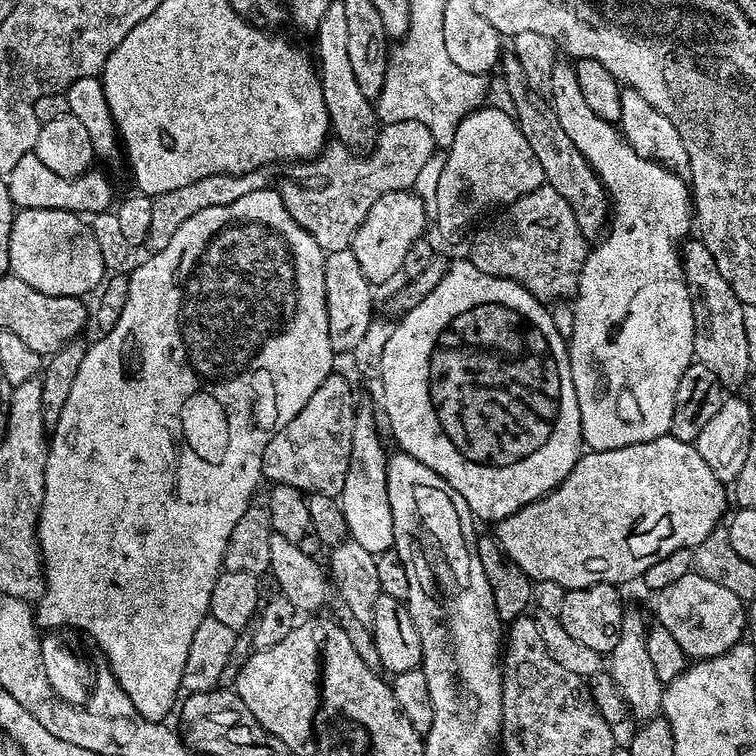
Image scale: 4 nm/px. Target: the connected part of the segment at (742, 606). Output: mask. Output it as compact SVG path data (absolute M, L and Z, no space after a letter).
M690 574L686 578L678 578L678 582L673 582L671 586L666 586L661 592L655 593L656 616L655 619L670 634L674 634L674 642L693 661L708 660L711 656L721 656L723 652L730 651L734 645L741 643L742 637L746 632L746 604L730 594L730 590L725 590L723 586L718 586L710 582L708 578Z

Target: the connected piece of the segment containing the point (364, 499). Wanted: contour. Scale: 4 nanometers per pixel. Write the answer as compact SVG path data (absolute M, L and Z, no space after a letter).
M364 406L357 407L354 418L354 439L350 441L350 470L346 470L346 486L342 486L339 502L346 518L348 535L358 542L362 550L370 550L378 557L394 548L394 518L390 514L388 493L388 457L380 432L376 429L376 416Z

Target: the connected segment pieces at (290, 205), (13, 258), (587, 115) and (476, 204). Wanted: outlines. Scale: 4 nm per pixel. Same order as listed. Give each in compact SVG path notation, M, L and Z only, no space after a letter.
M394 122L379 129L376 142L367 154L354 154L353 149L344 144L328 142L323 152L311 162L281 162L233 176L223 172L198 178L190 182L190 186L178 186L178 190L170 190L153 199L147 251L166 250L170 238L174 238L178 226L182 226L186 218L194 218L194 214L210 206L238 202L238 198L246 198L246 194L254 194L254 190L272 188L273 185L290 218L310 233L325 254L346 250L358 226L362 226L366 214L370 214L370 206L374 206L382 194L415 189L416 179L423 174L424 167L432 160L432 151L437 148L436 139L422 122Z
M46 207L24 208L15 213L9 234L9 264L11 275L22 279L22 282L32 286L34 290L55 297L82 298L92 290L97 291L104 282L108 270L91 225L79 213Z
M557 62L552 75L552 95L550 97L550 107L559 116L562 122L562 130L566 130L566 135L570 137L570 142L574 142L576 149L586 158L586 162L596 171L600 177L601 184L604 185L610 197L610 227L603 233L600 245L593 247L580 271L580 284L576 288L574 300L574 332L571 339L567 341L568 357L570 358L570 374L574 382L574 390L578 398L578 410L580 411L580 425L584 435L584 444L588 446L599 446L600 448L621 448L623 444L642 444L650 442L659 436L669 435L672 426L672 415L674 414L674 394L678 390L678 382L682 378L685 370L694 363L694 314L692 313L692 303L690 302L690 290L688 283L684 281L684 266L681 253L676 252L676 240L683 241L689 235L688 227L694 224L694 204L690 199L687 185L684 184L677 173L671 172L657 160L647 160L642 154L628 145L624 139L621 129L611 120L603 120L592 115L590 106L582 98L582 89L576 85L576 69L564 65L564 62Z
M488 107L477 108L456 128L452 140L454 146L447 149L448 164L441 166L440 177L436 180L436 228L444 240L458 239L464 231L467 233L477 223L475 220L484 211L491 213L501 206L514 203L519 196L533 192L538 182L543 181L544 178L542 166L536 164L534 150L530 150L526 142L521 140L520 128L514 123L513 117L496 116L495 110Z

